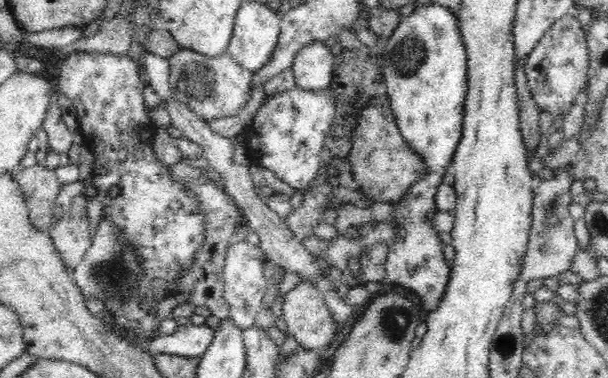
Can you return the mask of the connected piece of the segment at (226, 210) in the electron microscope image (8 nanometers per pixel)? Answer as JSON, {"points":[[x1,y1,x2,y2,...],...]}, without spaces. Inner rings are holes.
{"points":[[185,178,185,186,200,192,202,206,204,206,204,210,208,214,208,225,206,226,207,244,203,246,203,250,198,254,196,263,192,266,190,273,184,276,186,279,182,282,184,284,183,293,192,291,192,295,187,301,194,303,196,306,207,306,213,315,220,318,221,321,226,321,230,319,231,309,224,299,224,264,229,250,229,237,233,233,233,228,238,225,237,216,239,216,239,211,237,212,234,201,231,202,223,192,217,190,217,187,220,187,219,183,213,186,213,182,207,182,207,178,201,178,201,180,203,182,197,182,197,184,193,182,191,184]]}

